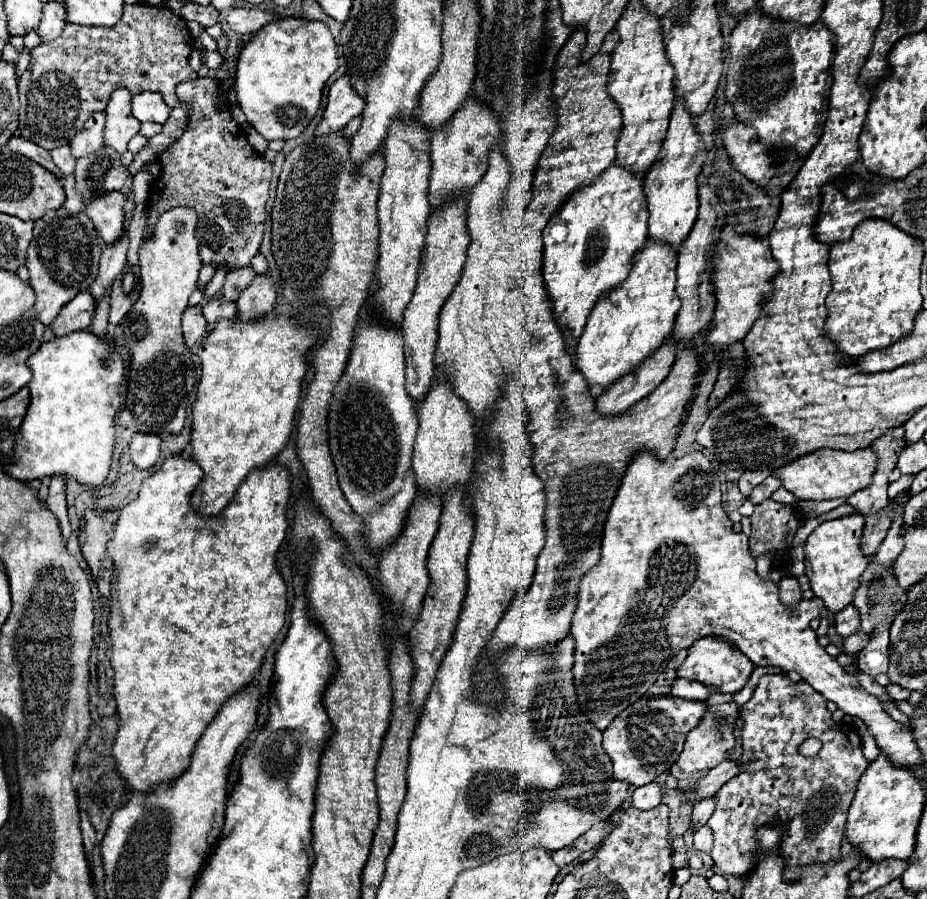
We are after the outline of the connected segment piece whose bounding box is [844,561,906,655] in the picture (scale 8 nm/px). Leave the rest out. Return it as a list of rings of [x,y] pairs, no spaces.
[[[872,561],[872,565],[864,571],[864,577],[862,577],[862,581],[860,581],[860,589],[856,591],[856,597],[854,597],[854,605],[856,605],[856,609],[860,609],[860,613],[862,613],[862,627],[860,627],[860,633],[856,633],[856,635],[844,639],[846,653],[848,653],[848,655],[858,653],[858,651],[866,645],[870,633],[874,631],[874,627],[876,627],[878,623],[882,623],[882,621],[892,623],[892,617],[904,607],[904,599],[906,599],[906,591],[896,583],[894,573],[888,571],[886,567],[878,567],[876,561]]]

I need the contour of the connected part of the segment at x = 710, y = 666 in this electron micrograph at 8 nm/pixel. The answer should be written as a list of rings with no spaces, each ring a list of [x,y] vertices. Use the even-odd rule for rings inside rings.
[[[704,637],[704,639],[698,639],[688,649],[688,657],[680,665],[678,677],[700,681],[712,687],[712,693],[736,693],[746,685],[752,669],[754,669],[752,661],[748,661],[748,657],[744,657],[744,653],[740,653],[740,649],[736,649],[732,643],[720,637]]]

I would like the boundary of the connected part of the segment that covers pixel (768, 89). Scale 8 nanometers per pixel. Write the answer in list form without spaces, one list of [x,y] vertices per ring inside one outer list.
[[[758,9],[744,15],[730,35],[730,63],[726,75],[726,103],[732,105],[734,115],[744,125],[756,129],[758,141],[764,145],[786,145],[804,159],[820,139],[824,117],[828,111],[828,89],[832,87],[832,53],[834,35],[824,29],[820,21],[810,27],[788,23],[782,19],[770,19]]]

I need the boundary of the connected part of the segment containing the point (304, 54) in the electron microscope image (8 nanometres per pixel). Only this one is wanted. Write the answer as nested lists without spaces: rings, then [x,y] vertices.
[[[284,17],[264,25],[240,51],[234,89],[248,123],[268,141],[298,137],[320,109],[322,89],[338,69],[336,45],[322,21]]]

